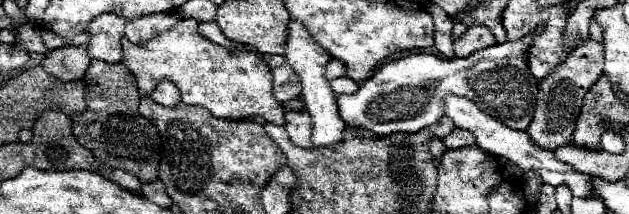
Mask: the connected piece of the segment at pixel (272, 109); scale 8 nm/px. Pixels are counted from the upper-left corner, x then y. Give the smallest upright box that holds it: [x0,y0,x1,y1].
[122,20,284,126]

